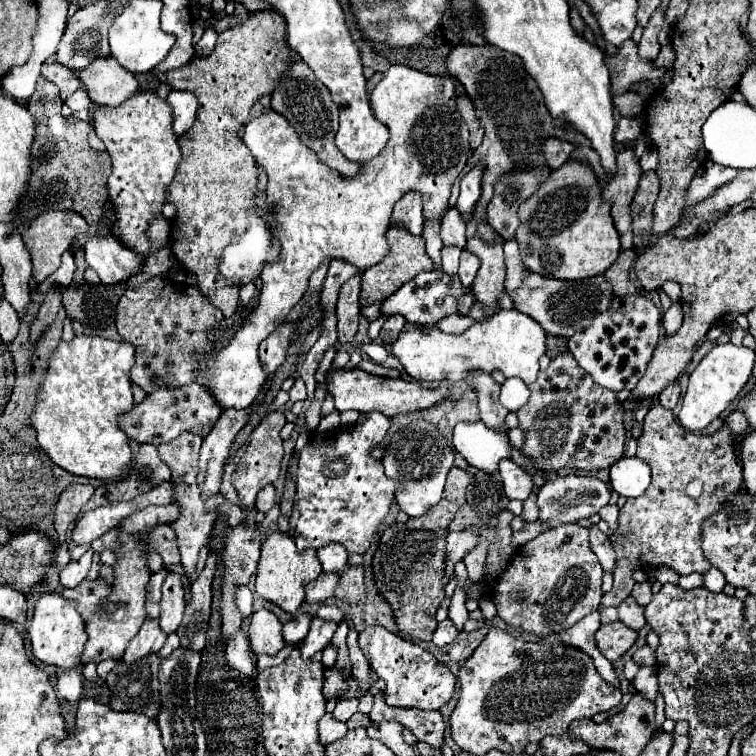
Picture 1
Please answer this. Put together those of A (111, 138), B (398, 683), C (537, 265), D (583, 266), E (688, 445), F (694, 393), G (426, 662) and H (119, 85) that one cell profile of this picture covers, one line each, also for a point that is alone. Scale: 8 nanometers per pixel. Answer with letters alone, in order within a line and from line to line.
A
B G
C D
E
F
H

